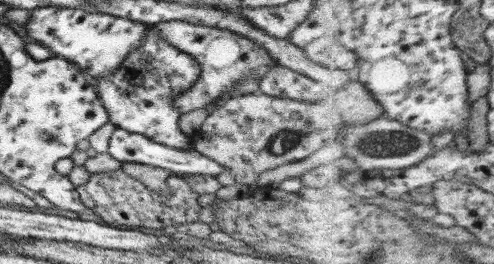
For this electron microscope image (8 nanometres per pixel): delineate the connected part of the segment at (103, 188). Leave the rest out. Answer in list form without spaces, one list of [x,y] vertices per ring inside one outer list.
[[[119,168],[112,172],[91,174],[91,179],[75,186],[75,191],[85,207],[116,227],[171,230],[174,225],[199,221],[198,212],[202,209],[198,203],[200,195],[192,192],[184,176],[171,175],[166,179],[166,185],[169,187],[170,196],[160,196],[146,188],[138,178],[126,175]]]

